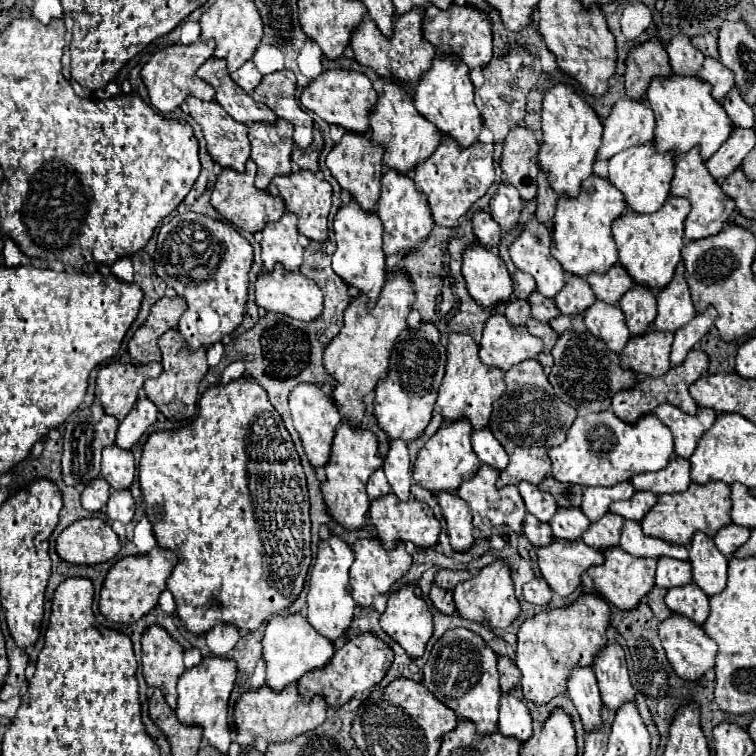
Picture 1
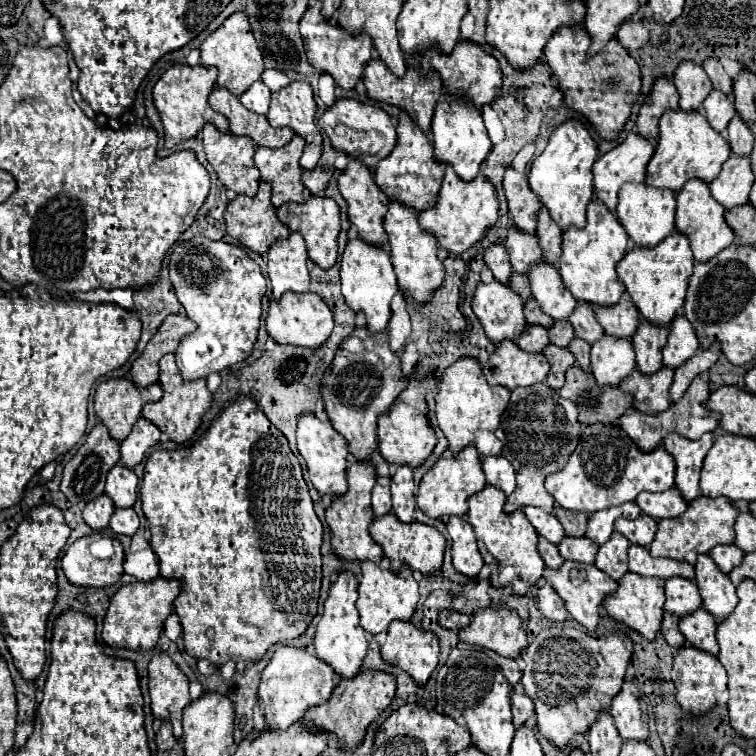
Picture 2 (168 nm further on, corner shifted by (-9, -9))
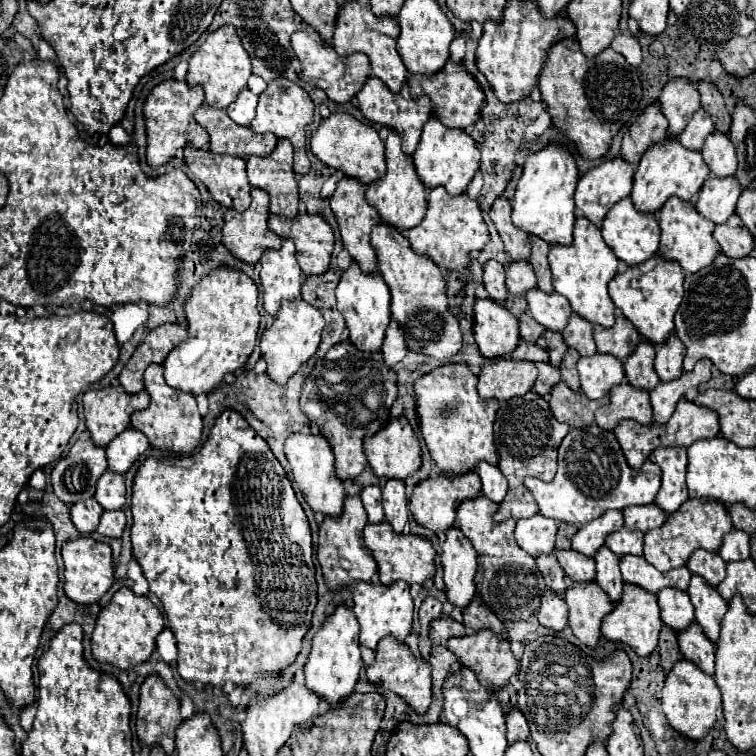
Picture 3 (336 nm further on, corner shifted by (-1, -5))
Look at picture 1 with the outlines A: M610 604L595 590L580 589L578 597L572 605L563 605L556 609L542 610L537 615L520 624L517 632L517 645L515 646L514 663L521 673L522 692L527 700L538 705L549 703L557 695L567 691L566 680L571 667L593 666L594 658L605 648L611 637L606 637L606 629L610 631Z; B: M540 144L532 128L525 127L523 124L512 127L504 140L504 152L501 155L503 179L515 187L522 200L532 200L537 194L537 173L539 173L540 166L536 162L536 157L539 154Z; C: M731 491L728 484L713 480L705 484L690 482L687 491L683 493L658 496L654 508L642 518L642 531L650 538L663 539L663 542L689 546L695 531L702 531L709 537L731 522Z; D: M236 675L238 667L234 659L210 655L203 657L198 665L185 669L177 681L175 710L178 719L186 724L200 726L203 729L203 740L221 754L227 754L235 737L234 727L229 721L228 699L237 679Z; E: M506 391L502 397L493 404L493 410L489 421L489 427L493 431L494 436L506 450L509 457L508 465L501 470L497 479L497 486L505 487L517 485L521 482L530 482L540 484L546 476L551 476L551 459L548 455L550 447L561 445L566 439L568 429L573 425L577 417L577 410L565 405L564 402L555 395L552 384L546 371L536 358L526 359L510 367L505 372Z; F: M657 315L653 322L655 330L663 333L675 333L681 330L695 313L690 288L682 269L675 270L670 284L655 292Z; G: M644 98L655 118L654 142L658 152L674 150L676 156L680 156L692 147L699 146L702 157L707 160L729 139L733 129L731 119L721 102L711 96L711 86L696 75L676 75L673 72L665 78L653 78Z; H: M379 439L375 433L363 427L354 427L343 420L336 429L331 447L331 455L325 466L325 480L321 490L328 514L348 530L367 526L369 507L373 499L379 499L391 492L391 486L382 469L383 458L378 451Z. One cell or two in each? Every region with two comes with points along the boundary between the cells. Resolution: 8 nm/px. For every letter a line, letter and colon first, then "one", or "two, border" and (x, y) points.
A: one
B: one
C: one
D: one
E: one
F: one
G: one
H: two, border (381, 468), (378, 468), (369, 477), (365, 485), (365, 491), (370, 500)

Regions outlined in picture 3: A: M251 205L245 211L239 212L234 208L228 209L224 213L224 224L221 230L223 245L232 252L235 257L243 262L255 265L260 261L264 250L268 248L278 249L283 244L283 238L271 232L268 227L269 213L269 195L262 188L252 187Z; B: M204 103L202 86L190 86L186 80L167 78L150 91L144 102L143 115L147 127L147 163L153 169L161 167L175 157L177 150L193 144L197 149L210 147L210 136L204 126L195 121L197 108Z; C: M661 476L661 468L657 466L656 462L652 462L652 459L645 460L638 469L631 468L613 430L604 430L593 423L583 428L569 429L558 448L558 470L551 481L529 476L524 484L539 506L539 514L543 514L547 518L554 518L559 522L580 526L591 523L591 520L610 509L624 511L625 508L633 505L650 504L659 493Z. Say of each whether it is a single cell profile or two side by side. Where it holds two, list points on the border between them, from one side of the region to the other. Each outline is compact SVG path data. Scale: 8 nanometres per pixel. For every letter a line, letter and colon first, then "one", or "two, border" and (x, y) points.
A: one
B: one
C: one

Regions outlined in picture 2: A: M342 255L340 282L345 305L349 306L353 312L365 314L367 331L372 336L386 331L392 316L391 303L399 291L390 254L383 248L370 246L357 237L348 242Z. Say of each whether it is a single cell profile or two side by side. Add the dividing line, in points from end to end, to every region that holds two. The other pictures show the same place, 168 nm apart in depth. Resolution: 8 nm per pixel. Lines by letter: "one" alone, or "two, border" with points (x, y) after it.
A: one

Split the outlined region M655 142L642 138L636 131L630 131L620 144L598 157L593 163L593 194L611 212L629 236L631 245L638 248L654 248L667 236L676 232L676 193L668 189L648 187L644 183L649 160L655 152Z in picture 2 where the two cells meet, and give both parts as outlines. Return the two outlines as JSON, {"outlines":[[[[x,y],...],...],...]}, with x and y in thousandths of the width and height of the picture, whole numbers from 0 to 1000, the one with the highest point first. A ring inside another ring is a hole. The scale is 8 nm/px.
{"outlines":[[[[833,173],[824,188],[791,208],[783,222],[786,263],[794,265],[804,278],[813,282],[817,258],[827,242],[852,242],[856,217],[866,201],[865,192],[865,187],[849,183],[841,173]]],[[[827,242],[819,254],[812,283],[832,312],[835,324],[844,328],[865,328],[894,307],[893,259],[894,255],[888,251],[857,247],[856,242]]]]}

